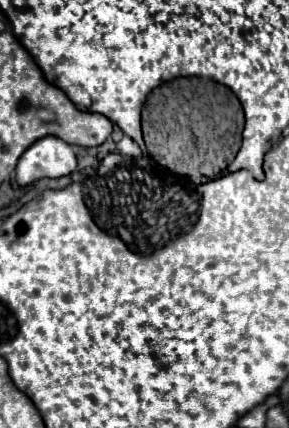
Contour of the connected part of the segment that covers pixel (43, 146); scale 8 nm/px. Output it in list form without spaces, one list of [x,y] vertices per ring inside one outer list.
[[[55,136],[37,140],[19,160],[19,186],[27,186],[41,178],[69,176],[77,168],[71,146]]]

